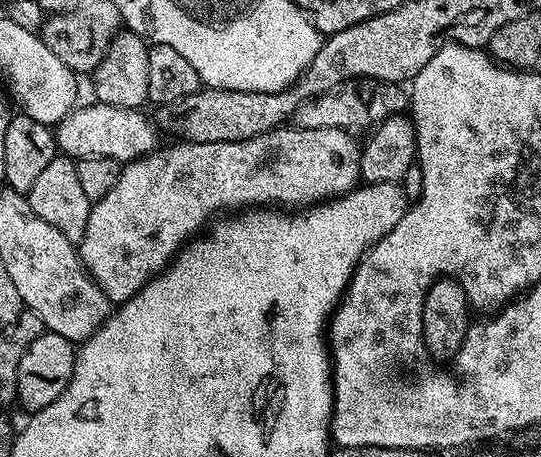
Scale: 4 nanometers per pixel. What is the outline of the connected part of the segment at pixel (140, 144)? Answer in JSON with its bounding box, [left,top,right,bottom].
[55,100,159,164]

